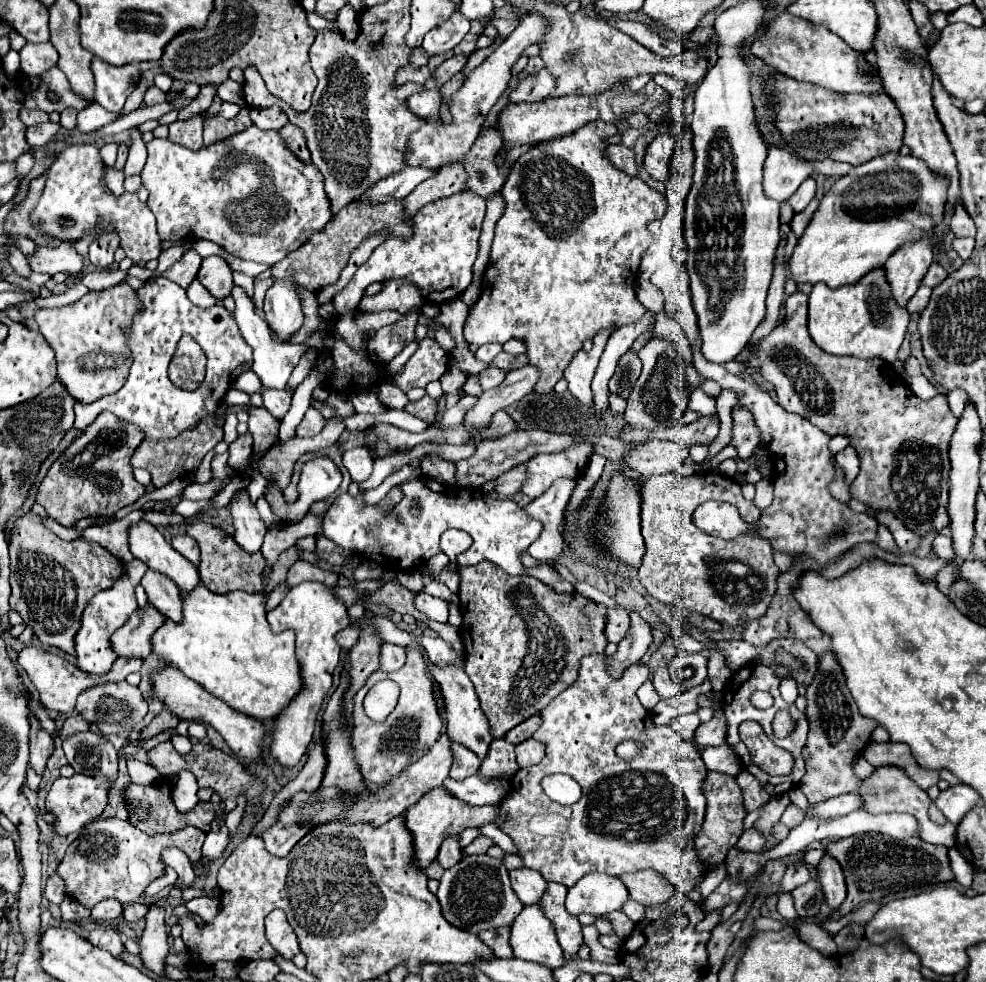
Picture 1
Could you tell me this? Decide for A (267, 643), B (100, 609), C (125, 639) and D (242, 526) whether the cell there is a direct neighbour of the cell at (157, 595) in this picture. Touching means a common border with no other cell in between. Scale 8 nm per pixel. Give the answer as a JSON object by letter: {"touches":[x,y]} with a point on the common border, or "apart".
{"A":{"touches":[182,613]},"B":{"touches":[143,576]},"C":{"touches":[158,609]},"D":"apart"}

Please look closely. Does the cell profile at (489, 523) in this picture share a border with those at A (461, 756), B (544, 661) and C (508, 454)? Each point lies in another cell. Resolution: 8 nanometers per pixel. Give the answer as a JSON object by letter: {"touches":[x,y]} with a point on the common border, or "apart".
{"A":"apart","B":{"touches":[493,563]},"C":{"touches":[467,488]}}

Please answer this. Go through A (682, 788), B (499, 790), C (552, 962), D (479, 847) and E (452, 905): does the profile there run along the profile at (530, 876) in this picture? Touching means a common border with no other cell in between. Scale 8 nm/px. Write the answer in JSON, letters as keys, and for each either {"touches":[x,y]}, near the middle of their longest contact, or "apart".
{"A":{"touches":[538,872]},"B":"apart","C":{"touches":[530,905]},"D":"apart","E":{"touches":[512,889]}}

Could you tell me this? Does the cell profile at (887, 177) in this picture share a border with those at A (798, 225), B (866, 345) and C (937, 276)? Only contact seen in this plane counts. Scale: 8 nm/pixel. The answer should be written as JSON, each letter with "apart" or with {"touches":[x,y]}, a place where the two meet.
{"A":{"touches":[811,218]},"B":{"touches":[847,284]},"C":"apart"}

